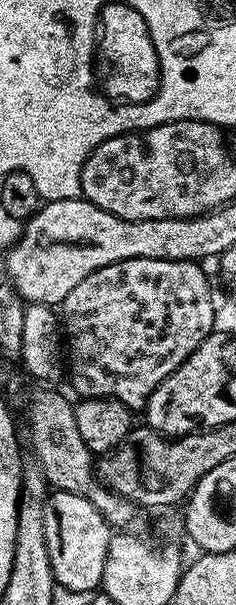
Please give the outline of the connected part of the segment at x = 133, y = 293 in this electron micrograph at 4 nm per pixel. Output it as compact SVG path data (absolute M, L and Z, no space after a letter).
M125 259L93 271L69 291L61 306L61 333L65 338L65 369L71 372L76 398L111 397L129 410L146 410L149 395L216 328L215 297L203 267L194 261Z

